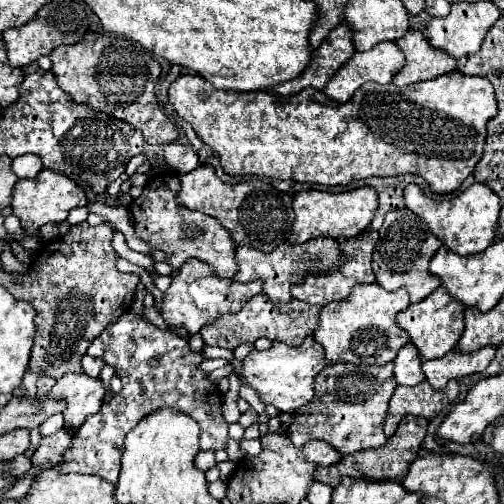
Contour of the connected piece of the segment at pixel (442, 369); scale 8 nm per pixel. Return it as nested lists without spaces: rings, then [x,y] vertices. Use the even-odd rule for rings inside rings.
[[[495,347],[479,349],[477,353],[457,353],[455,349],[449,351],[441,359],[425,361],[421,371],[433,389],[443,389],[447,381],[461,379],[461,375],[481,373],[493,361]]]

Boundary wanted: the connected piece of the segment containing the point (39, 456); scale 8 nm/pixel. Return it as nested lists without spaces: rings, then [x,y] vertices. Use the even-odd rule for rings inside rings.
[[[61,429],[57,431],[55,435],[49,435],[49,437],[43,437],[31,463],[33,465],[47,465],[47,463],[59,463],[61,461],[61,455],[69,449],[71,445],[71,435]]]

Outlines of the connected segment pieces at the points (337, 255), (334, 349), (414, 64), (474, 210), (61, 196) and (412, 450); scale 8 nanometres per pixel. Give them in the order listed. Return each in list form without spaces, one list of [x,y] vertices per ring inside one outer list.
[[[317,237],[313,241],[307,241],[303,245],[279,245],[277,249],[273,249],[271,253],[261,253],[255,251],[251,247],[237,247],[235,251],[235,259],[239,263],[239,269],[235,273],[235,281],[255,281],[261,279],[263,281],[263,293],[273,301],[273,303],[287,303],[291,301],[291,285],[301,283],[305,275],[309,273],[327,273],[333,265],[341,265],[343,263],[343,255],[339,249],[339,241],[337,239],[323,239]]]
[[[357,285],[345,301],[329,303],[321,309],[321,323],[313,337],[325,349],[329,365],[351,363],[351,365],[385,365],[395,359],[397,351],[409,343],[409,335],[397,327],[395,317],[409,305],[405,289],[385,291],[381,285]]]
[[[407,31],[395,41],[405,55],[403,69],[393,77],[397,87],[405,87],[417,81],[427,81],[437,75],[449,73],[457,67],[457,61],[439,49],[433,49],[421,31]]]
[[[475,183],[467,191],[463,191],[461,195],[439,199],[439,201],[433,201],[431,197],[427,197],[417,185],[407,185],[403,191],[403,199],[405,199],[405,207],[409,211],[413,211],[415,215],[419,215],[429,225],[431,233],[447,249],[451,249],[457,255],[481,253],[495,239],[495,231],[497,231],[495,227],[497,227],[501,201],[487,185]]]
[[[49,169],[39,171],[39,175],[33,177],[33,179],[19,179],[15,183],[13,199],[11,199],[13,213],[19,217],[23,229],[29,235],[39,233],[41,225],[45,225],[45,223],[61,223],[61,221],[65,221],[71,209],[83,207],[83,205],[87,205],[83,189],[77,183],[69,181],[69,177],[61,177],[59,173],[53,173]]]
[[[405,417],[405,421],[399,423],[395,435],[391,439],[387,439],[385,445],[373,447],[373,449],[361,449],[349,457],[343,457],[333,467],[321,467],[321,469],[317,469],[317,473],[313,473],[313,479],[321,481],[329,487],[337,487],[345,475],[349,475],[349,477],[359,477],[359,475],[363,477],[365,475],[367,479],[373,479],[373,481],[401,481],[421,449],[421,443],[427,433],[427,425],[429,423],[423,417]]]

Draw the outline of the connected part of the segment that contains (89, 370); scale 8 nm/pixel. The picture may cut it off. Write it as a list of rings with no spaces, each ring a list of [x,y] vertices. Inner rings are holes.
[[[87,354],[81,358],[81,364],[84,372],[94,378],[99,377],[101,369],[106,365],[102,359],[91,357]]]

